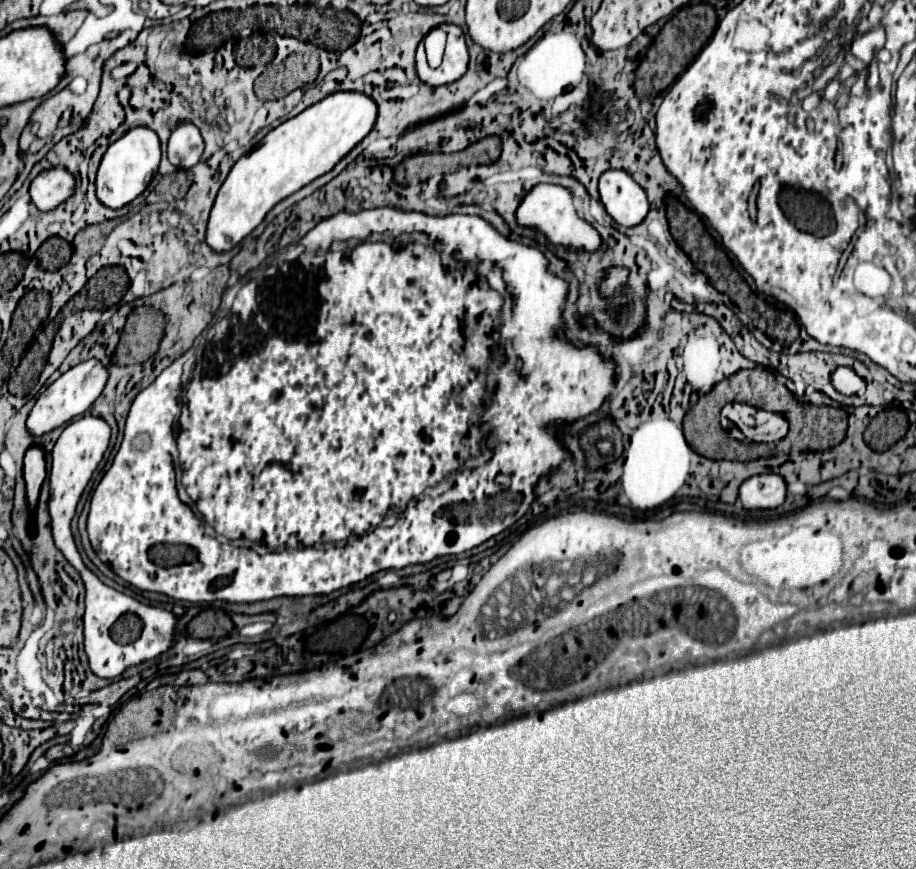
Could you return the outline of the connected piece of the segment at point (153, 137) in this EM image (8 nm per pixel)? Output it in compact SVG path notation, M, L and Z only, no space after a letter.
M137 126L137 128L129 130L125 136L121 136L119 140L115 140L109 146L109 150L105 152L105 156L99 164L97 178L95 178L97 200L113 210L123 208L125 204L135 200L147 188L151 178L155 176L155 172L159 168L159 158L161 158L161 144L159 144L157 134L151 128Z

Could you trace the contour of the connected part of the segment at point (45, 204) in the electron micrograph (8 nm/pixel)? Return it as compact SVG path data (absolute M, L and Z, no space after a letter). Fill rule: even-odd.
M51 168L31 182L29 194L39 210L53 210L73 194L73 186L75 180L67 170Z

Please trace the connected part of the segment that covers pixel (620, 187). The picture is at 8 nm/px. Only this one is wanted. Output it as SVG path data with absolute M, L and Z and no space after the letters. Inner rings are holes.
M607 170L599 178L599 194L607 214L621 226L635 226L647 214L647 195L624 170Z

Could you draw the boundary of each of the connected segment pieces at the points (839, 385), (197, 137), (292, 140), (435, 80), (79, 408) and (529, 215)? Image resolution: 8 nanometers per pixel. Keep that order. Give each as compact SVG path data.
M835 368L831 372L831 384L837 392L845 396L859 396L859 390L865 386L865 380L853 368Z
M179 124L169 138L169 162L177 168L193 168L203 154L203 138L193 124Z
M335 92L295 118L273 128L251 152L241 156L225 178L207 226L207 244L217 252L231 250L251 234L265 214L283 198L327 174L373 128L375 102L359 92Z
M441 24L441 28L447 32L447 48L441 66L437 70L431 70L427 62L417 62L417 76L429 86L445 86L459 80L467 72L469 64L463 30L455 24Z
M87 360L87 362L73 366L71 370L61 374L53 384L49 384L45 388L45 392L37 398L35 406L31 408L31 412L27 416L27 430L33 436L43 436L43 434L67 424L71 418L83 414L95 402L95 398L103 392L105 382L107 382L107 368L99 360Z
M539 184L535 186L521 202L521 206L517 208L517 220L521 226L531 226L535 230L539 230L543 236L547 236L553 244L559 244L559 246L569 246L573 250L587 250L587 252L593 252L593 250L603 250L605 244L601 240L601 236L597 234L597 230L587 224L575 210L573 206L573 198L571 198L571 192L561 188L561 186L555 186L555 184Z

